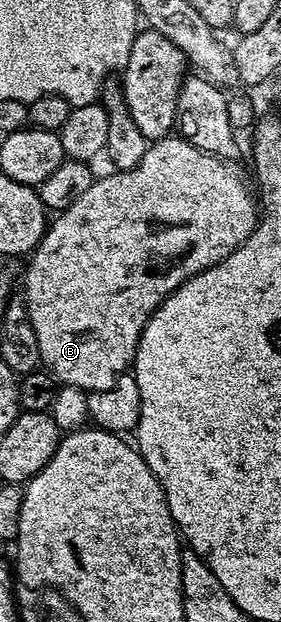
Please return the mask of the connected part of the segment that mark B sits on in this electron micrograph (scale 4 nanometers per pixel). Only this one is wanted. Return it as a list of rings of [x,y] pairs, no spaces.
[[[169,135],[163,137],[160,141],[154,141],[149,144],[145,151],[142,161],[138,163],[132,170],[122,170],[120,172],[112,171],[109,177],[97,176],[93,180],[90,191],[86,191],[86,195],[82,195],[74,202],[72,206],[80,211],[84,211],[84,217],[88,215],[88,219],[102,219],[102,223],[110,223],[110,239],[112,241],[112,253],[110,253],[110,271],[102,271],[102,293],[94,295],[96,297],[96,307],[78,307],[78,313],[72,313],[72,317],[62,317],[62,319],[54,319],[54,317],[40,317],[40,319],[29,319],[33,324],[35,338],[38,339],[38,351],[43,368],[56,378],[57,382],[64,385],[73,385],[85,391],[102,391],[114,387],[114,383],[123,373],[129,372],[130,366],[136,359],[136,348],[140,342],[142,331],[146,327],[146,323],[152,318],[152,313],[160,304],[171,295],[176,288],[182,283],[189,281],[194,275],[198,275],[202,271],[206,271],[210,267],[214,267],[218,263],[222,263],[222,259],[226,259],[226,255],[230,255],[242,243],[246,243],[246,239],[256,230],[258,224],[258,205],[248,194],[248,189],[244,186],[244,173],[240,169],[235,169],[235,164],[229,163],[225,158],[215,157],[209,153],[203,153],[198,147],[194,147],[190,142],[184,140],[179,135]]]

